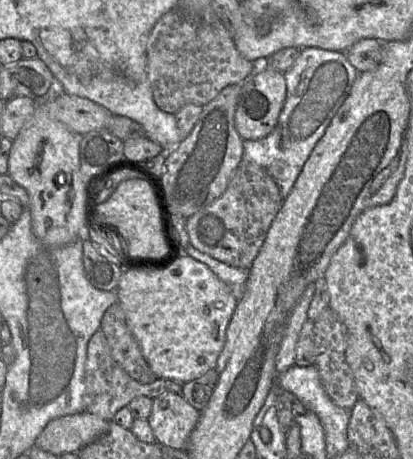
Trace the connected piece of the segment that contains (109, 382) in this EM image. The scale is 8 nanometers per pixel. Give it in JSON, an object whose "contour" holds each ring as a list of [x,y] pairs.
{"contour":[[[99,329],[90,338],[85,362],[85,407],[84,412],[96,415],[108,422],[115,414],[137,397],[155,398],[168,394],[181,394],[183,384],[166,379],[156,379],[150,384],[140,384],[132,379],[112,358],[106,337]]]}

